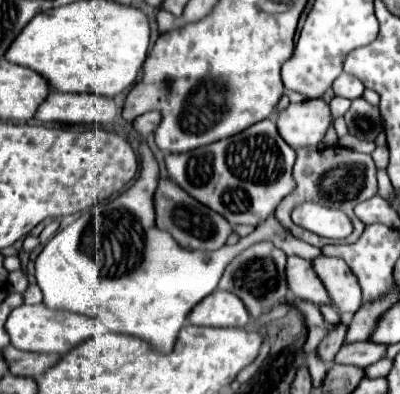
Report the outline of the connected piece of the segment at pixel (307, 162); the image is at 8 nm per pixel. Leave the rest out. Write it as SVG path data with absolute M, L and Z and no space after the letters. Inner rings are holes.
M335 145L335 147L327 147L327 149L321 149L321 151L305 151L305 149L297 149L297 161L295 161L295 167L293 167L293 177L297 181L297 191L289 197L285 197L277 211L275 211L275 217L277 221L287 229L291 231L297 239L303 239L307 241L309 245L315 245L315 247L325 247L325 245L331 245L333 241L331 239L325 239L325 237L319 237L307 229L301 229L297 227L293 221L291 221L291 211L297 203L305 201L305 199L313 199L317 203L323 203L323 205L331 205L331 207L337 207L341 211L345 211L351 219L353 219L353 225L355 225L355 231L351 233L349 239L345 239L345 243L355 243L363 229L365 229L365 223L361 223L361 219L357 219L357 215L353 213L355 205L377 195L377 177L375 177L375 163L371 159L371 155L365 155L365 153L357 153L357 151L351 151L351 149L345 149L341 145Z

